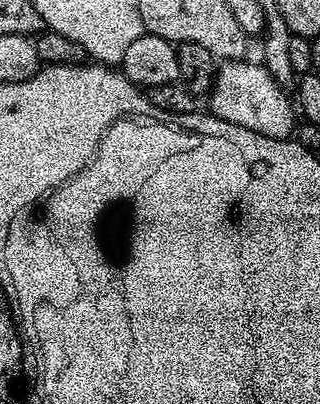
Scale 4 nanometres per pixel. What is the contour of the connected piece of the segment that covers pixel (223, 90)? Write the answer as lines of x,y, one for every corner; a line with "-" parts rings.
246,58
231,60
215,71
214,84
208,93
209,111
224,122
244,126
244,130
256,130
256,134
277,140
291,139
295,135
296,108
291,97
290,100
286,97
287,89
274,81
265,64
249,64
248,61

